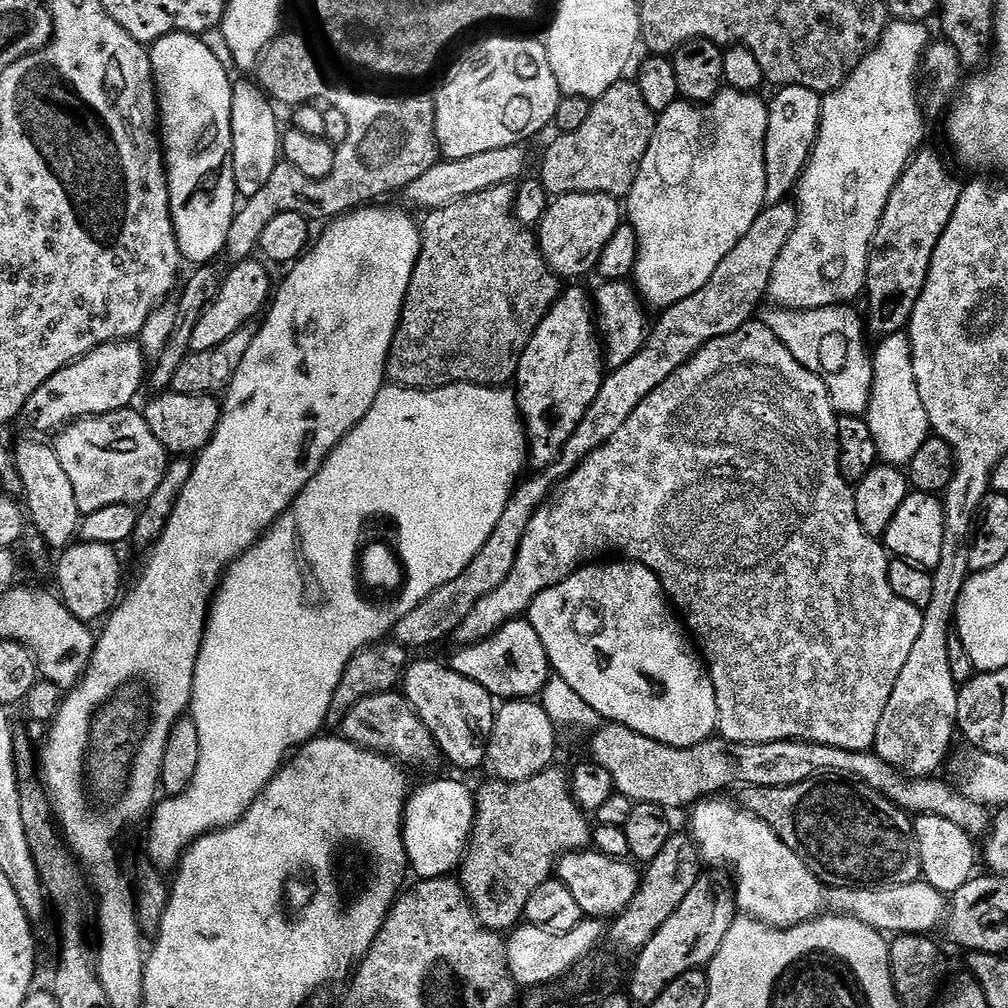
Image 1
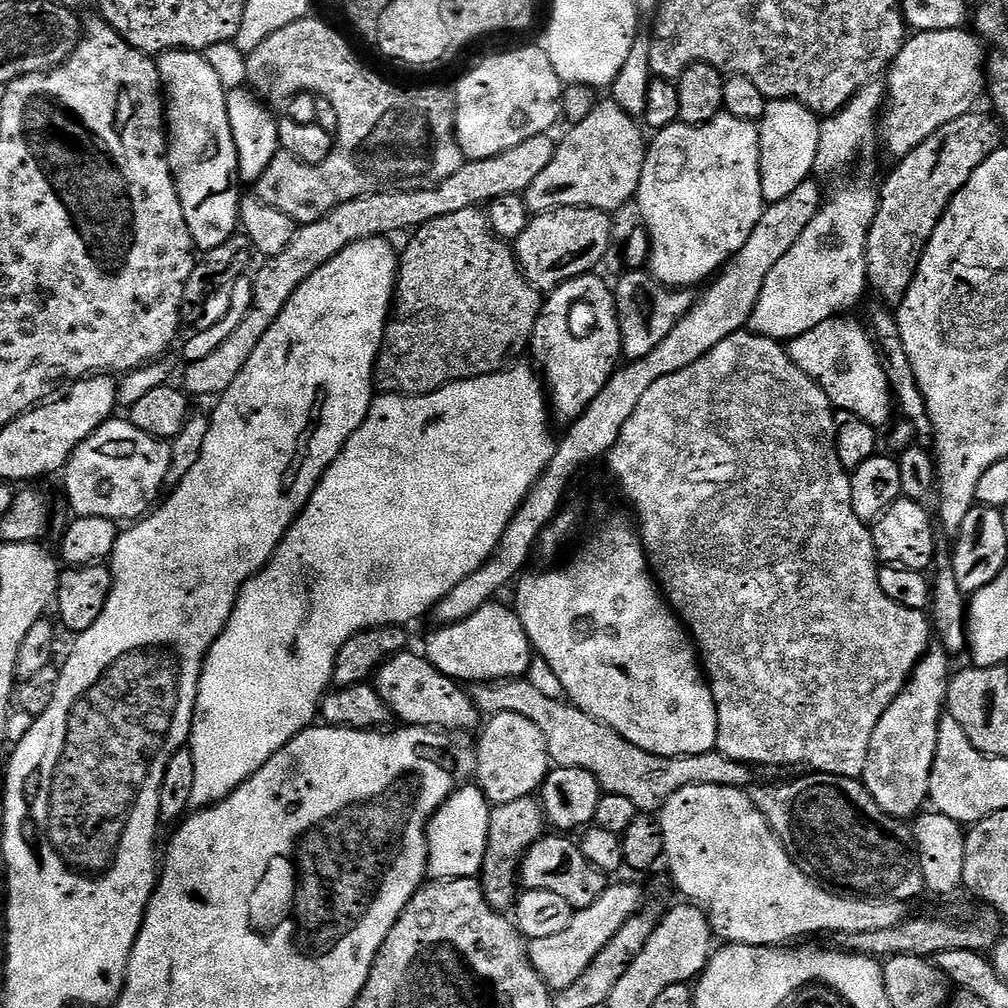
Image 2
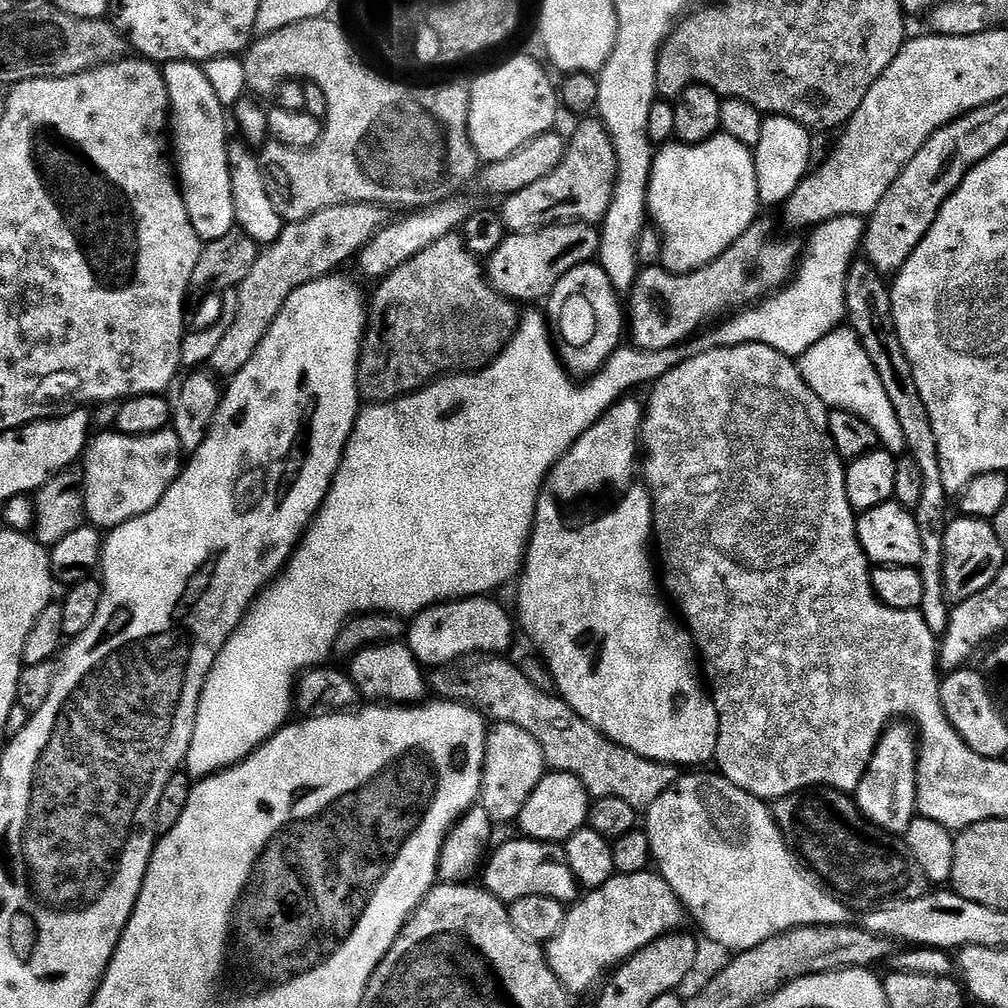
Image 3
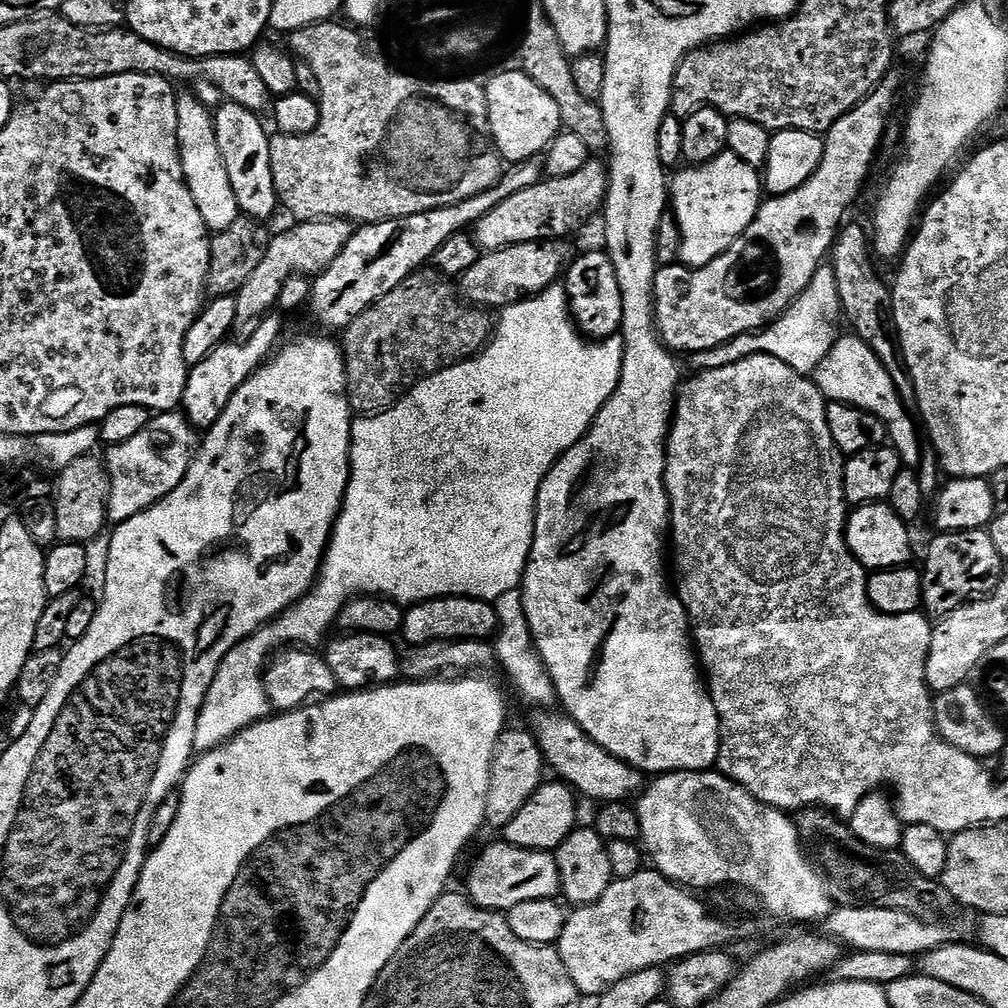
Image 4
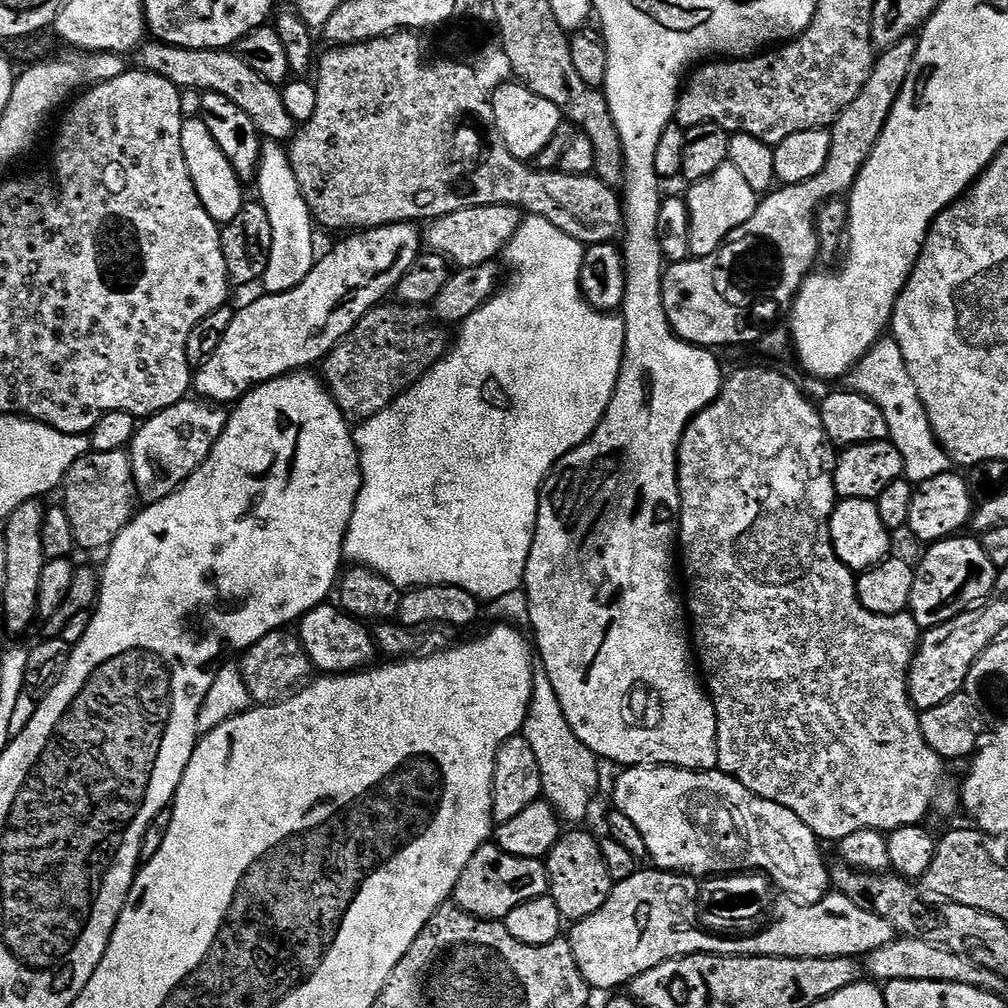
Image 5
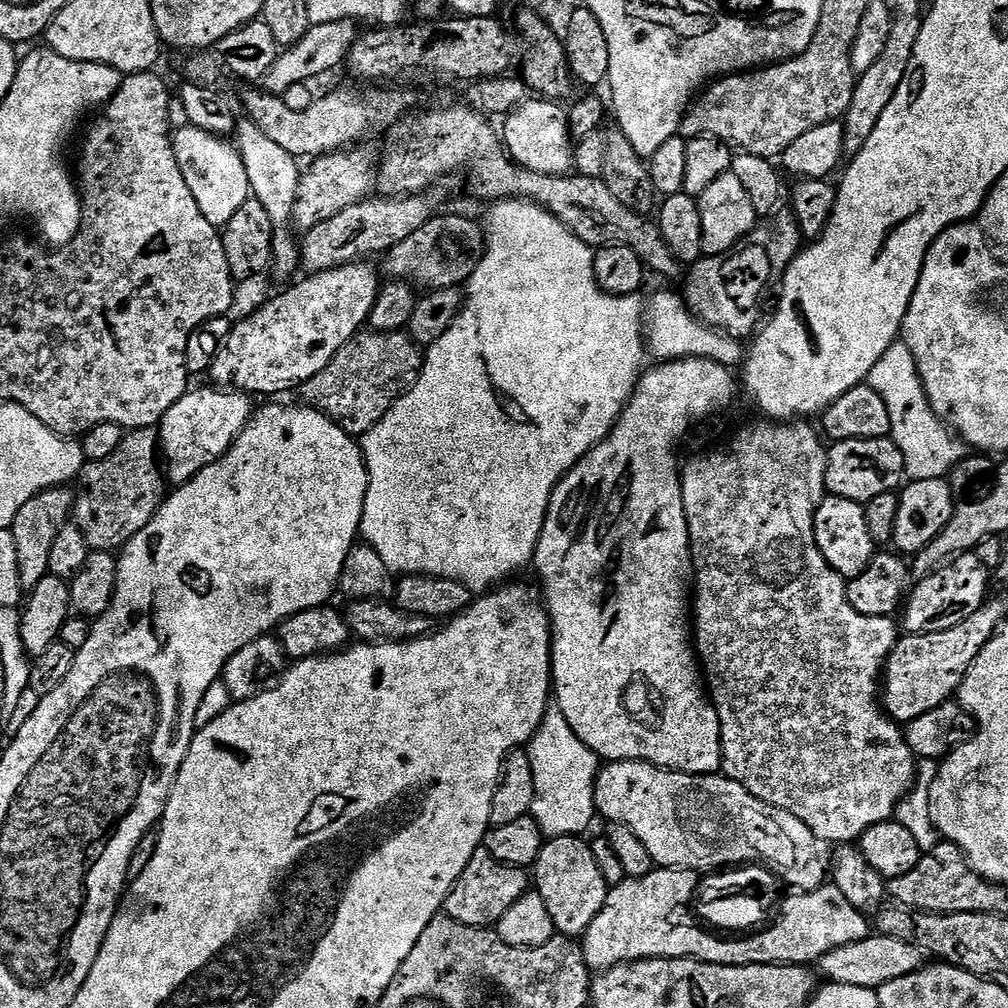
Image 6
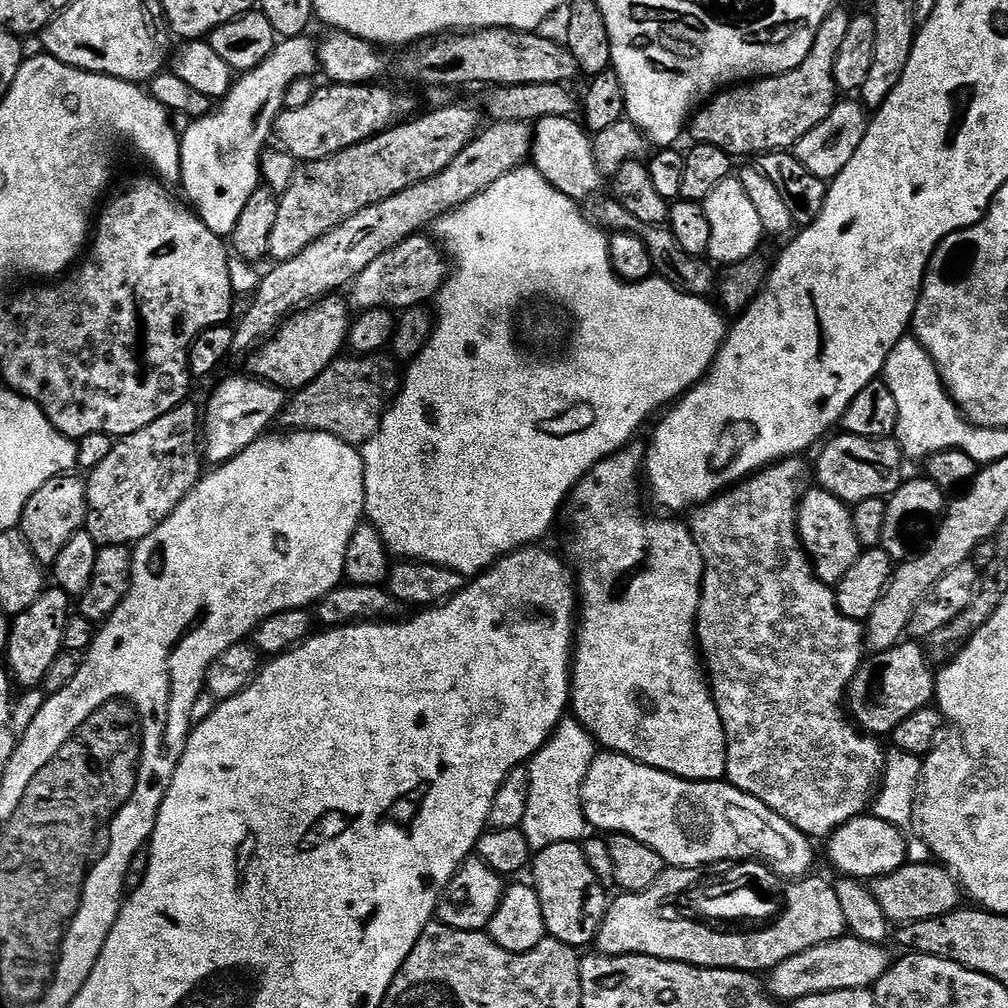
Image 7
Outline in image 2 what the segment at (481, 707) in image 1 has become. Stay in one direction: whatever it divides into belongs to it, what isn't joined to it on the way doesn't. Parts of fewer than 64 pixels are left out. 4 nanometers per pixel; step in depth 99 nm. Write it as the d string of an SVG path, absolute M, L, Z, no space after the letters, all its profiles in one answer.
M412 650L389 656L380 665L374 677L374 687L392 709L393 717L405 725L437 730L459 730L464 734L481 727L482 713L471 695L467 691L463 692L460 689L463 687L457 681L439 672L423 655L415 656Z

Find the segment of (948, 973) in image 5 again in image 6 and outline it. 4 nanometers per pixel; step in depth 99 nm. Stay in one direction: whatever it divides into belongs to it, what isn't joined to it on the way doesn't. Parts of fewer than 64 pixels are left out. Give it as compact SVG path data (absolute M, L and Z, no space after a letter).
M869 934L862 942L850 942L850 946L838 946L838 950L830 950L830 954L819 960L818 972L825 981L834 984L875 990L886 982L894 982L894 978L906 978L906 974L914 974L925 964L926 953L918 946L910 942L898 942L898 938Z

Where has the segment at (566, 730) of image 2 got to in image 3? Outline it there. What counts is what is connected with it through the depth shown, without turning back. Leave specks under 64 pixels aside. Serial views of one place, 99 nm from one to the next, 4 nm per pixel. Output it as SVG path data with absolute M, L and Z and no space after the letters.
M481 654L471 658L456 661L454 664L436 666L430 672L430 688L437 697L455 700L461 704L469 704L477 712L484 713L489 721L498 724L513 724L522 726L530 734L538 738L542 746L545 765L553 772L574 774L584 783L589 797L592 798L622 798L630 802L638 810L646 810L670 786L674 786L678 779L678 768L675 764L663 764L642 758L622 746L618 746L610 738L606 738L597 728L590 726L590 722L582 719L565 700L551 692L543 692L533 682L522 674L522 670L515 663L504 660L500 654Z

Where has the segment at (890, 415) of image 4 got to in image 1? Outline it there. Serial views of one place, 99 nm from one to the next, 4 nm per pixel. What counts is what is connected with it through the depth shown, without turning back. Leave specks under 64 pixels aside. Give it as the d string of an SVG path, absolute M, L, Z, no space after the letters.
M848 304L808 311L772 309L761 311L761 322L802 366L822 379L839 415L861 417L868 408L874 372L873 361L864 342L866 330L861 315L858 316Z

